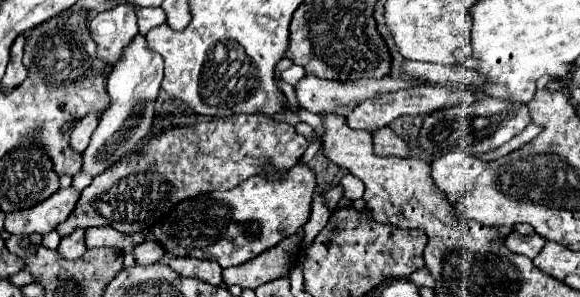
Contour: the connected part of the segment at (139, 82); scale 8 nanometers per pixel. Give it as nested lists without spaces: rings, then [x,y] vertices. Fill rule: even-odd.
[[[137,34],[135,40],[131,40],[131,44],[127,46],[127,52],[123,52],[123,60],[119,60],[119,64],[115,64],[109,74],[107,90],[111,96],[111,106],[101,114],[99,126],[93,132],[87,150],[83,152],[83,172],[73,178],[73,186],[79,192],[91,184],[93,176],[105,172],[111,164],[121,160],[123,154],[135,152],[137,144],[149,136],[161,80],[163,58],[147,48],[147,40],[143,34]]]

